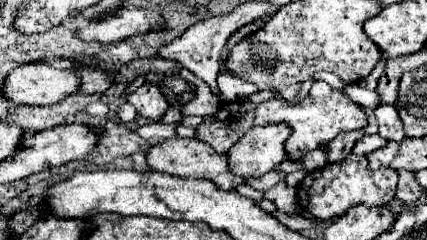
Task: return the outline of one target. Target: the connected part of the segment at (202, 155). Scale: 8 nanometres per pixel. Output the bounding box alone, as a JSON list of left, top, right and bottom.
[146,137,286,191]

